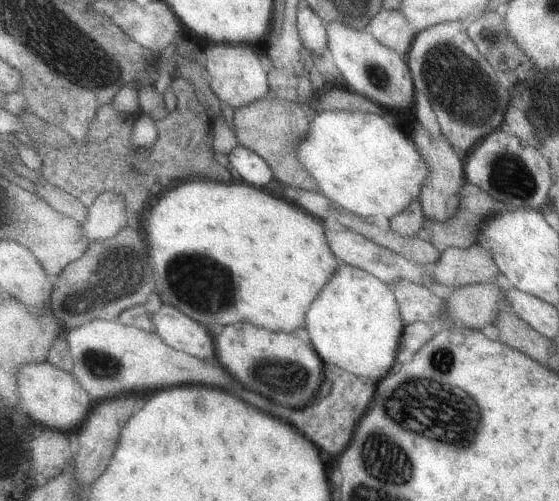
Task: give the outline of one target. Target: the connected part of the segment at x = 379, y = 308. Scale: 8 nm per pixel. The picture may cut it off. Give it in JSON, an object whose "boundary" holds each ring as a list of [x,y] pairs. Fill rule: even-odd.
{"boundary":[[[340,264],[332,280],[310,306],[304,328],[310,334],[312,348],[326,366],[338,366],[348,374],[380,382],[390,372],[400,350],[404,320],[388,284],[360,268]]]}

